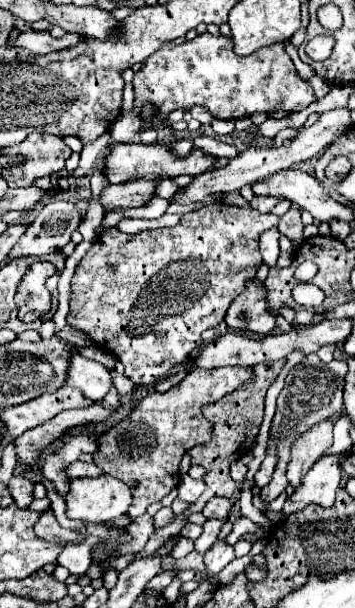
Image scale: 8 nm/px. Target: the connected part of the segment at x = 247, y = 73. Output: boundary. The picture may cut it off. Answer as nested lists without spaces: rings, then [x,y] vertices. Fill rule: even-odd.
[[[202,33],[192,41],[180,45],[166,43],[158,49],[142,69],[134,73],[134,107],[122,111],[110,129],[112,141],[132,141],[132,137],[144,125],[142,107],[150,103],[158,117],[168,117],[174,109],[190,109],[194,105],[206,107],[214,119],[242,119],[254,113],[272,111],[302,111],[316,97],[310,83],[298,79],[296,68],[288,55],[284,43],[275,43],[258,49],[248,57],[234,53],[234,41],[224,35]]]

